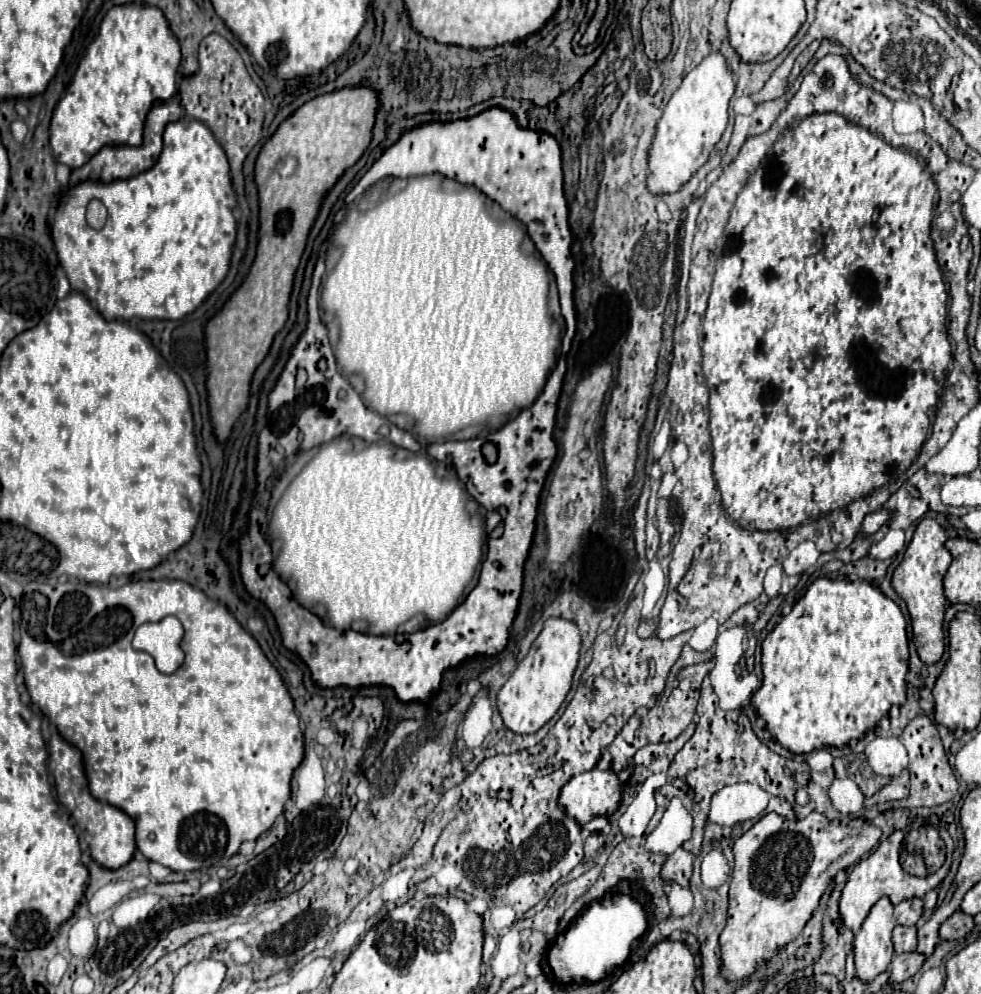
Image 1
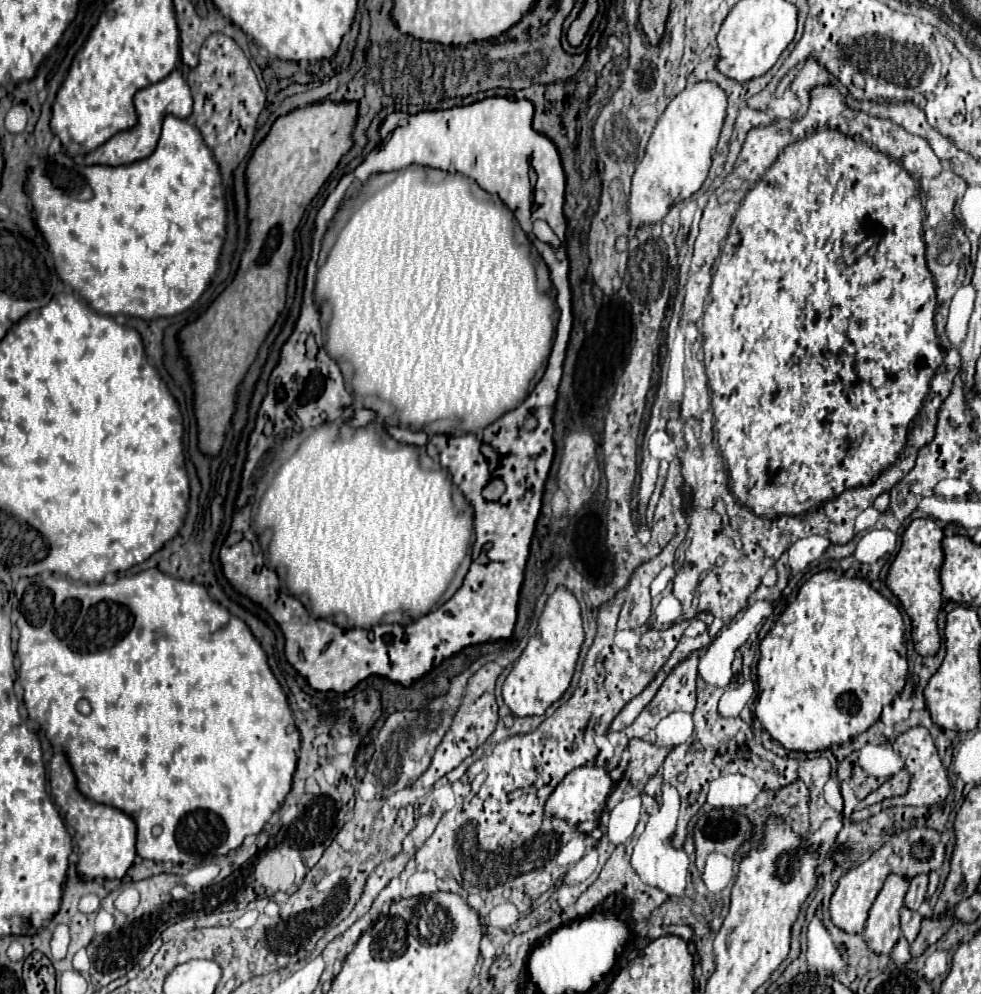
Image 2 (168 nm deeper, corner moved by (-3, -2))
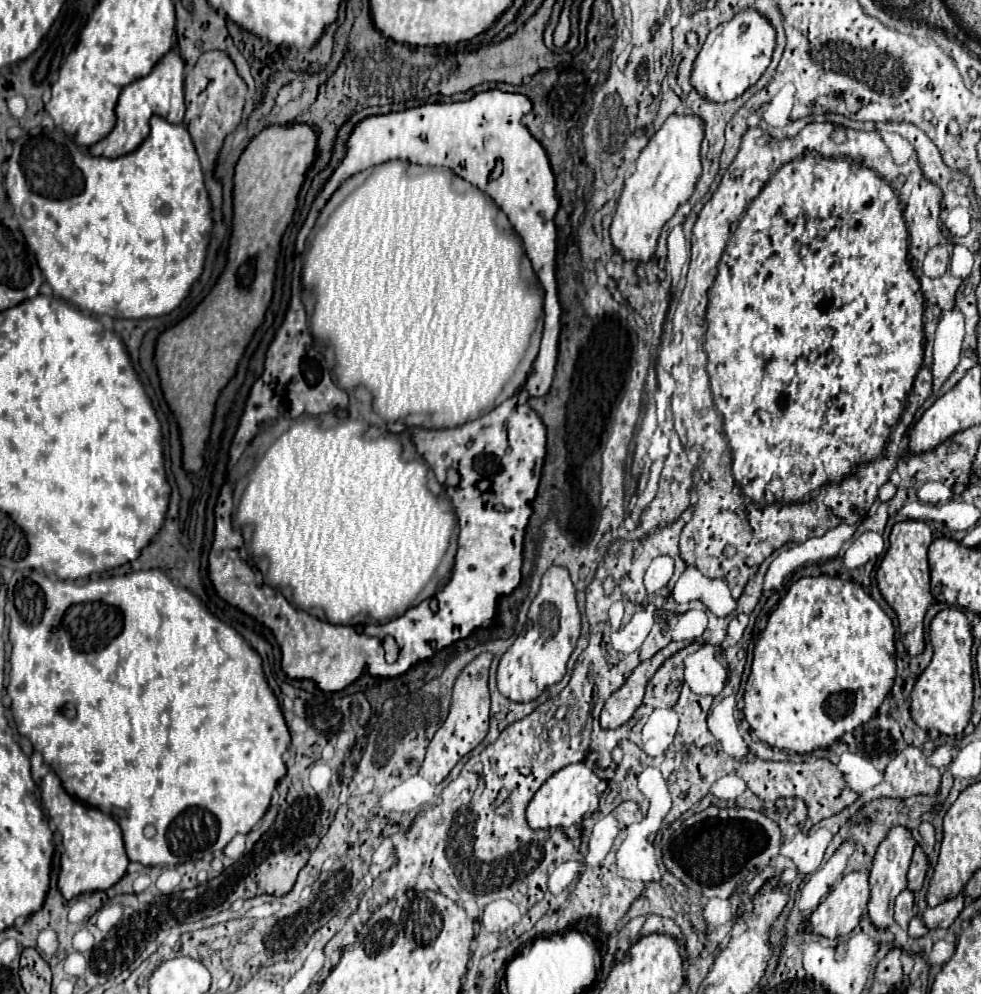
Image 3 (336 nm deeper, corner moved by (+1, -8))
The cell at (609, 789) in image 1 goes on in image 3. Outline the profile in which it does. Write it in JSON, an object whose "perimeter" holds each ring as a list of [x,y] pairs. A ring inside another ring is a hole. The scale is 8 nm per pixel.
{"perimeter":[[[584,763],[566,765],[560,771],[556,771],[550,779],[546,779],[546,783],[536,791],[536,795],[528,803],[526,821],[530,829],[568,829],[570,825],[582,823],[598,809],[598,783],[600,779],[596,777],[596,773]]]}

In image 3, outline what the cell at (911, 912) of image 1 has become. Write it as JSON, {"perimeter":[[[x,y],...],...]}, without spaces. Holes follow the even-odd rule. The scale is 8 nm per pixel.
{"perimeter":[[[918,843],[914,847],[914,855],[912,855],[912,865],[910,865],[910,871],[908,871],[908,889],[912,891],[918,891],[924,883],[924,877],[926,877],[926,869],[928,869],[928,857],[922,849],[922,845]]]}

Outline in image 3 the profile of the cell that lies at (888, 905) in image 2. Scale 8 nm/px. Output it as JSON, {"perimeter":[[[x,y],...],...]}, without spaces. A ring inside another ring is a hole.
{"perimeter":[[[896,825],[888,831],[886,839],[878,845],[872,867],[870,867],[870,901],[868,901],[868,917],[870,921],[880,927],[888,929],[894,923],[894,899],[900,891],[906,889],[906,873],[910,867],[910,857],[916,841],[908,827]]]}

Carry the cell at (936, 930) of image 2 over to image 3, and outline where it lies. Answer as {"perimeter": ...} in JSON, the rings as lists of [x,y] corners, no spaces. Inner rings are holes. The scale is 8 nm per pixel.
{"perimeter":[[[958,893],[958,897],[944,901],[942,905],[936,907],[928,907],[922,913],[922,919],[926,923],[928,929],[936,929],[936,927],[950,927],[954,923],[954,919],[958,917],[958,913],[964,907],[964,893]]]}

